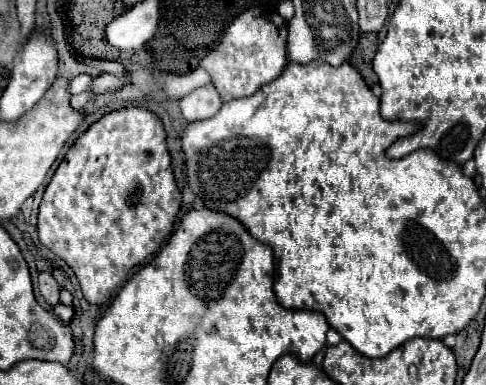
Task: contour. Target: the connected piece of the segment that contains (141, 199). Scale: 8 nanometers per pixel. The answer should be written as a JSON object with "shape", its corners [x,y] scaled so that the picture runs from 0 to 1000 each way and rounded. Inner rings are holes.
{"shape":[[[253,281],[200,312],[134,400],[88,504],[76,603],[84,634],[146,691],[179,784],[212,790],[237,748],[253,743],[270,701],[327,655],[356,597],[368,540],[372,499],[356,462],[331,312],[298,281]]]}

